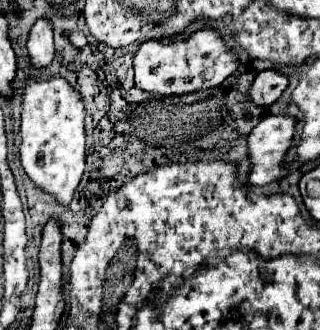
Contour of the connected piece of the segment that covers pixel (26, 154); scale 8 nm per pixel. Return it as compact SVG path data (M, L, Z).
M63 77L27 81L23 87L23 111L21 111L21 165L31 181L57 197L61 205L69 205L73 193L81 181L85 169L85 103Z

